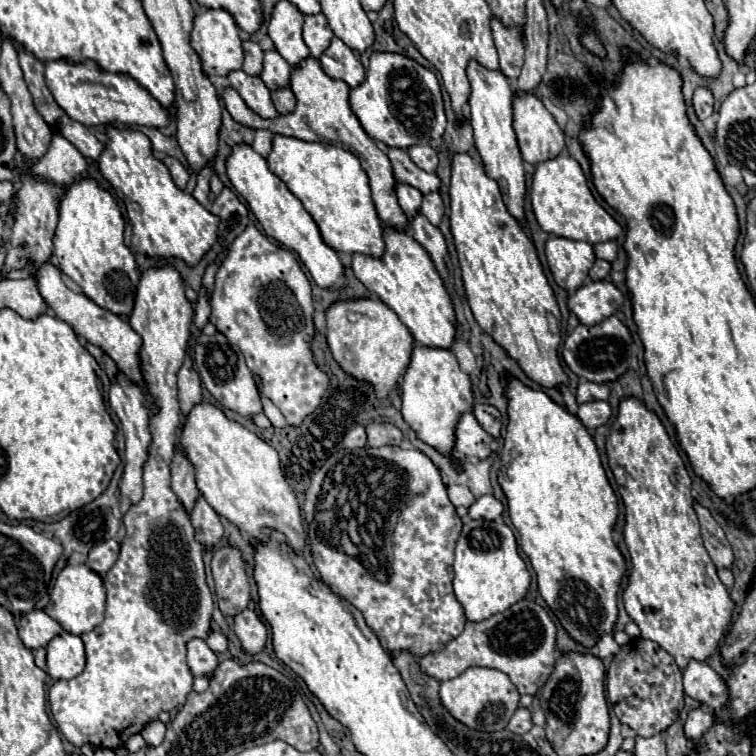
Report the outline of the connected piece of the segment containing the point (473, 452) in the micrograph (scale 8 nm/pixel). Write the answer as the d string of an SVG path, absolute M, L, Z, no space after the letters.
M464 413L458 427L456 427L454 449L466 457L486 459L492 453L490 443L492 443L492 437L480 427L476 417L472 413Z

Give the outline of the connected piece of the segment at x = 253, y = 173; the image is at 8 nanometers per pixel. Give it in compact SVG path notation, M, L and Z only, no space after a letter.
M238 145L232 149L232 155L228 157L228 177L236 191L248 201L252 213L260 221L262 229L268 237L274 237L278 243L282 243L286 249L292 249L298 253L300 261L306 265L308 273L322 289L344 289L346 287L346 275L344 265L338 257L338 253L328 247L320 235L320 229L312 215L302 207L302 203L288 191L288 187L282 183L280 177L276 177L270 169L264 157L260 157L250 145Z

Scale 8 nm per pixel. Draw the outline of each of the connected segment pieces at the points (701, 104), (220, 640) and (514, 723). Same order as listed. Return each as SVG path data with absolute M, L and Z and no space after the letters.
M698 87L698 89L694 91L692 105L694 105L694 111L696 111L698 119L700 119L700 121L704 121L704 119L706 119L706 117L710 117L710 115L712 115L712 111L714 111L714 97L712 97L712 93L710 93L708 89Z
M210 631L208 639L206 639L208 647L214 651L214 653L224 653L228 649L228 639L224 637L224 633L216 633L216 631Z
M518 707L516 713L512 715L510 723L508 723L508 729L516 735L524 735L526 731L532 729L532 719L530 719L530 711L526 707Z

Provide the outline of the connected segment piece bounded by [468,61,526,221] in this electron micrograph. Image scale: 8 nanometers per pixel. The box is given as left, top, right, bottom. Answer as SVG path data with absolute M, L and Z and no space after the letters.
M470 61L468 65L468 79L472 85L470 93L470 125L474 129L474 141L476 149L482 157L484 171L488 177L492 177L502 191L504 203L518 221L522 221L524 215L524 197L526 197L526 173L516 141L516 133L512 127L512 99L514 91L508 83L508 79L500 71L490 71L476 61Z

